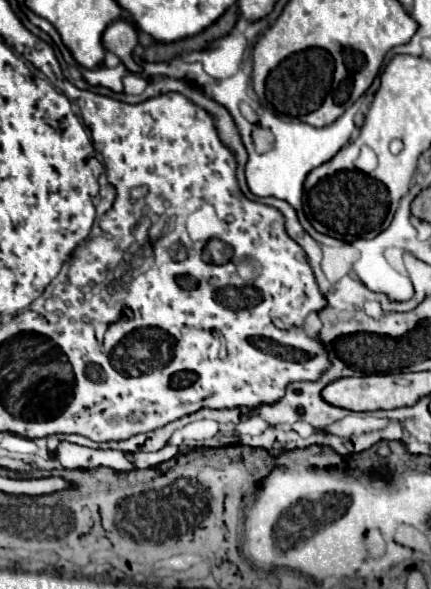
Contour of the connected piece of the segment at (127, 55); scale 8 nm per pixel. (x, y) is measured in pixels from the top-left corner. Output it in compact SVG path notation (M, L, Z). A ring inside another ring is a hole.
M115 21L103 33L103 45L107 51L115 53L131 73L141 73L143 69L133 61L133 47L137 45L137 29L131 21Z

